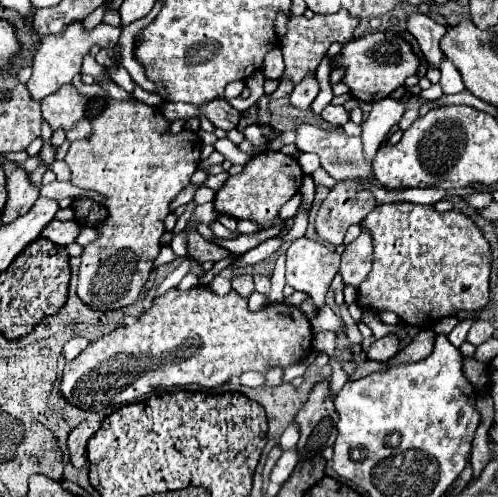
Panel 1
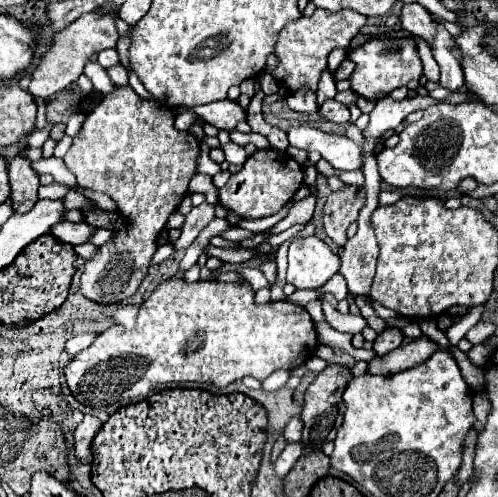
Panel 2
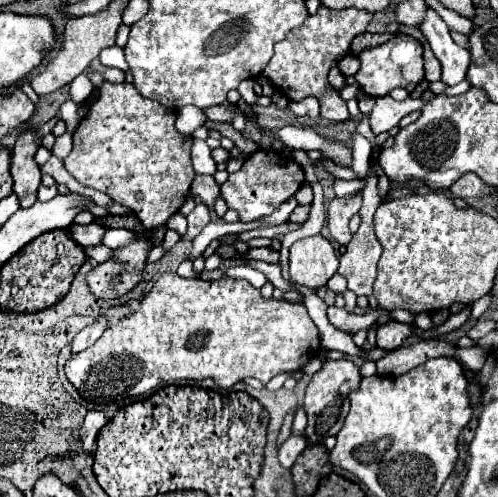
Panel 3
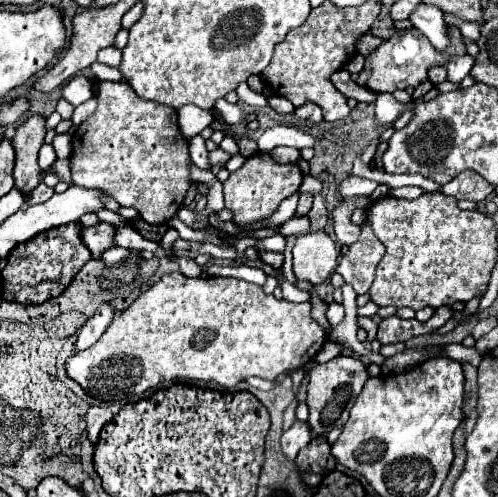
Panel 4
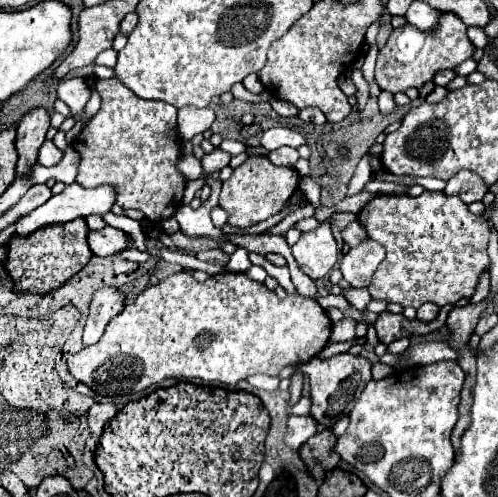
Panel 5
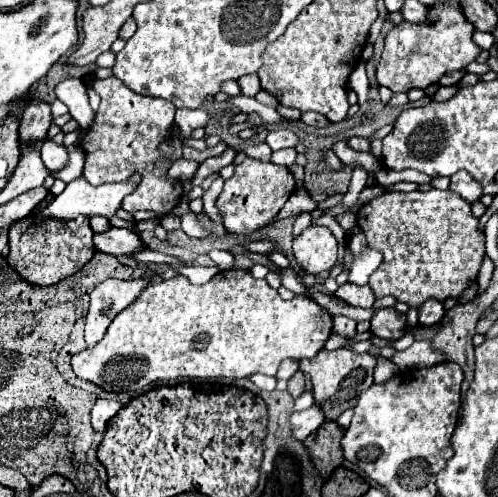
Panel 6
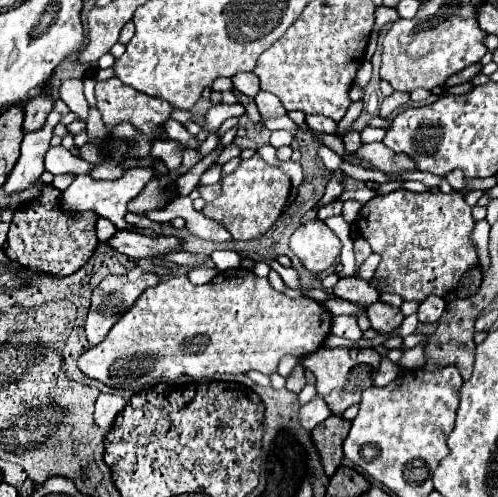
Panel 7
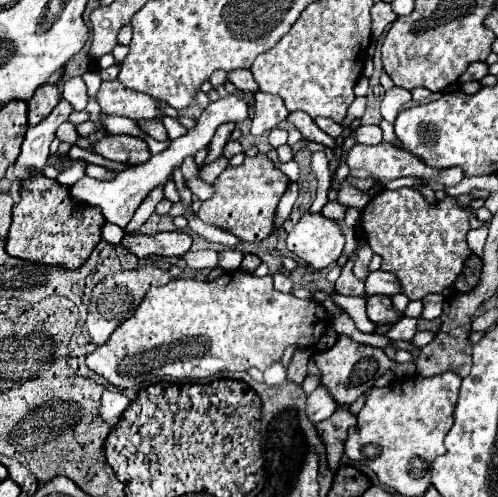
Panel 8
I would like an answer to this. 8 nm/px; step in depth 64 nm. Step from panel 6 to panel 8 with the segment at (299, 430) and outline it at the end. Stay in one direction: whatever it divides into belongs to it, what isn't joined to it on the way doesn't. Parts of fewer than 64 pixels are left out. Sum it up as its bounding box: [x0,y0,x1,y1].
[308,384,336,422]

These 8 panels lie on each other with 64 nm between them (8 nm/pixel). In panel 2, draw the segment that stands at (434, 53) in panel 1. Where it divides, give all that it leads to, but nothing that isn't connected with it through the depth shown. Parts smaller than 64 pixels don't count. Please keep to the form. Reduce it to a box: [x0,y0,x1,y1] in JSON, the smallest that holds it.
[400,2,434,44]

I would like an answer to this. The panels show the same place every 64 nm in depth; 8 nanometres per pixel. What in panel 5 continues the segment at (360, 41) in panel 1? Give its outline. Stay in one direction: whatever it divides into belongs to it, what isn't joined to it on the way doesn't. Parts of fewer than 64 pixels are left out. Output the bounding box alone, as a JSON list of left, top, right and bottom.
[376,12,476,94]

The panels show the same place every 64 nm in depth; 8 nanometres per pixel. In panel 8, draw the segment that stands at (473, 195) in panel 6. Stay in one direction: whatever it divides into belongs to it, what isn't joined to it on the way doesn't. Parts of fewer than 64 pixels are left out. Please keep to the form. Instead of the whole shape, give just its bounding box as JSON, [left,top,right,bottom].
[346,142,464,186]

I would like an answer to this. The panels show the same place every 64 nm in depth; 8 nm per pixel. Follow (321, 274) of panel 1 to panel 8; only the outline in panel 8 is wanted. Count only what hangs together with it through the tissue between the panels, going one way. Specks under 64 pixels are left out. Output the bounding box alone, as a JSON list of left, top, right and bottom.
[286,212,344,270]

